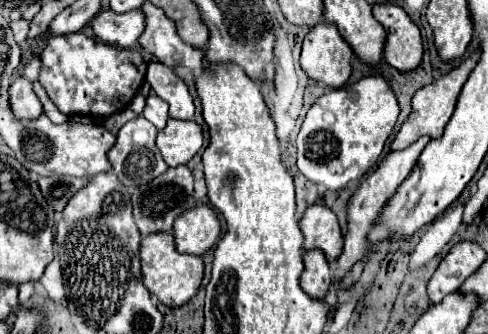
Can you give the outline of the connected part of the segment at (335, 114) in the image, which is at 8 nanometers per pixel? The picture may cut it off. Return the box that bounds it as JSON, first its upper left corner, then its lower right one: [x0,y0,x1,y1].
[296,76,398,190]

